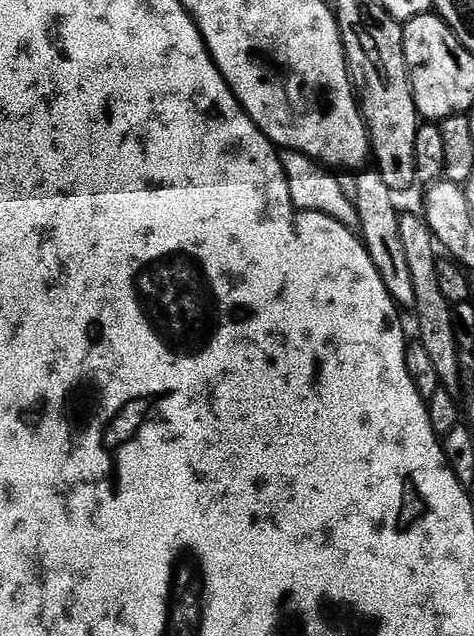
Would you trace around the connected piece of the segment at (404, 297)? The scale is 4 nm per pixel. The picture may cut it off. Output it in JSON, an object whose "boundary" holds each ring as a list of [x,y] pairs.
{"boundary":[[[367,168],[358,175],[355,182],[353,201],[355,209],[359,211],[358,225],[363,226],[361,237],[367,243],[367,251],[377,264],[377,272],[381,272],[381,280],[391,294],[392,300],[400,307],[414,307],[417,292],[413,292],[413,275],[409,272],[409,263],[405,260],[405,248],[401,244],[399,231],[400,211],[395,211],[393,191],[387,187],[385,180],[379,175],[378,169]]]}

